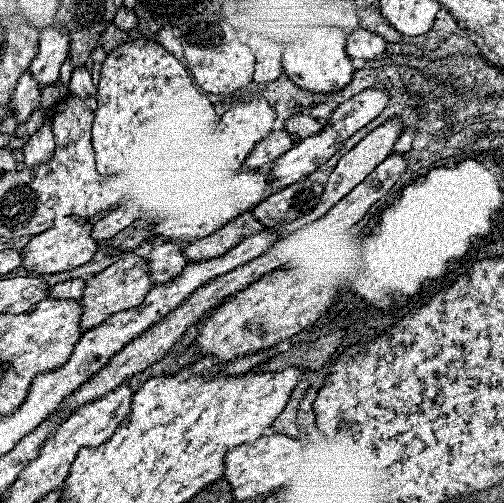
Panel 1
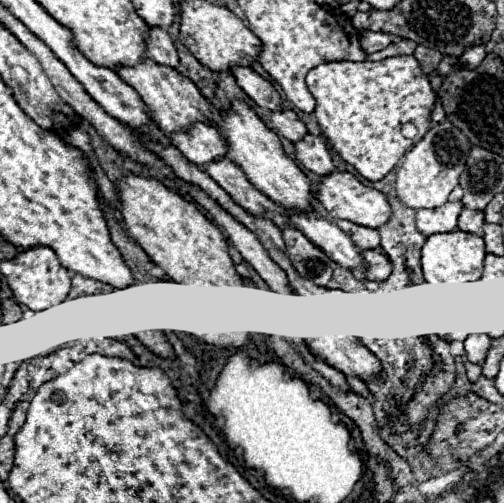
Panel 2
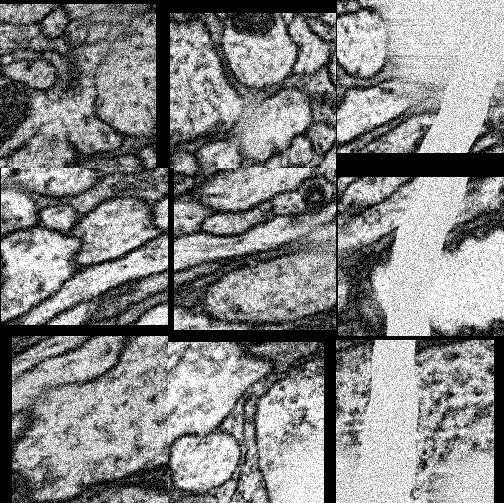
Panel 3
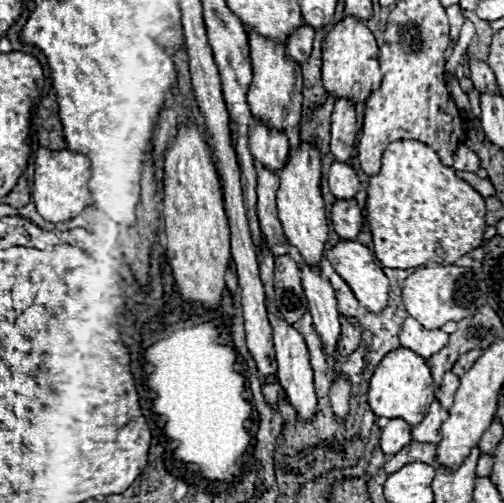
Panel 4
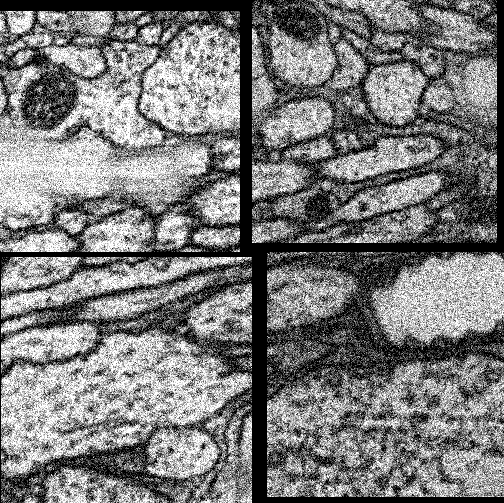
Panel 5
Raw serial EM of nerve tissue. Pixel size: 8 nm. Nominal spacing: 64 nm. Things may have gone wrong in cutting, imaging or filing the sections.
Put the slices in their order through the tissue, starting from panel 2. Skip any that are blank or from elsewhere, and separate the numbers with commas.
2, 4, 1, 5, 3

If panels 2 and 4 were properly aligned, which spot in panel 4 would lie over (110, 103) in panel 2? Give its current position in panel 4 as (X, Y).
(216, 37)

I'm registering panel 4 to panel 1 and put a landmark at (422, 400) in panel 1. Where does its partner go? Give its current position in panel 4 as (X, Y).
(38, 365)

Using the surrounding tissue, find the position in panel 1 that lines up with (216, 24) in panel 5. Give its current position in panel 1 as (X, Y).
(132, 39)

